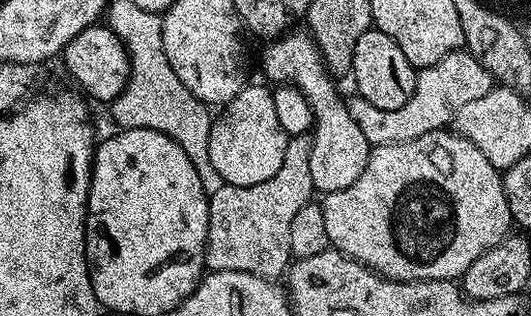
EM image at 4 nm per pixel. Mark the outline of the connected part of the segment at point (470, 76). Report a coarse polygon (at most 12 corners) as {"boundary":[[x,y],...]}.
{"boundary":[[468,49],[417,70],[403,108],[349,106],[370,147],[446,129],[495,79]]}

